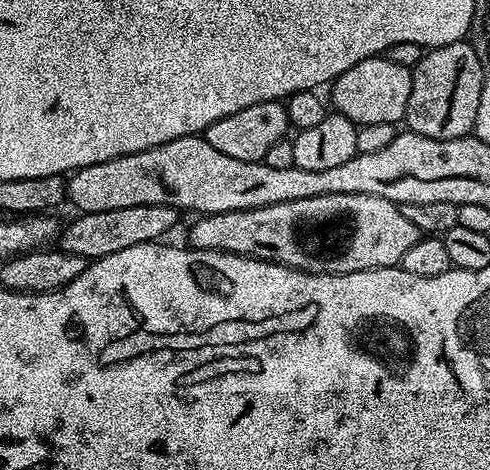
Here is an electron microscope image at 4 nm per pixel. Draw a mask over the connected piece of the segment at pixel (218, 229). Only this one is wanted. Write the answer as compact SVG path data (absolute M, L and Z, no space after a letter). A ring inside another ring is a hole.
M332 193L324 197L308 197L304 201L264 205L260 209L204 215L195 220L190 227L188 240L193 250L249 255L251 259L295 267L298 271L307 271L309 275L343 275L377 267L397 267L401 264L404 253L408 253L408 249L412 249L412 245L416 245L420 238L416 225L404 218L398 204L384 197L372 197L364 193Z

